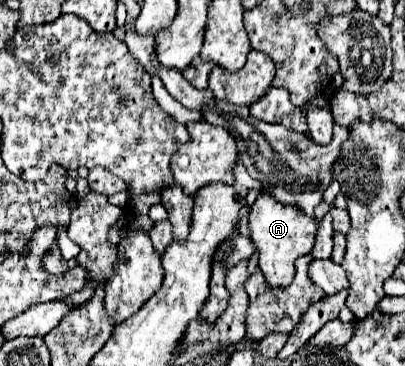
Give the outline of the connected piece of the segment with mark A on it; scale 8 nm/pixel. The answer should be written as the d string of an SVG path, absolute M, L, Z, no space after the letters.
M264 189L250 209L250 231L252 243L260 251L260 269L270 287L288 287L294 277L294 261L312 251L314 235L318 229L318 219L308 217L292 205L280 205L268 189Z

